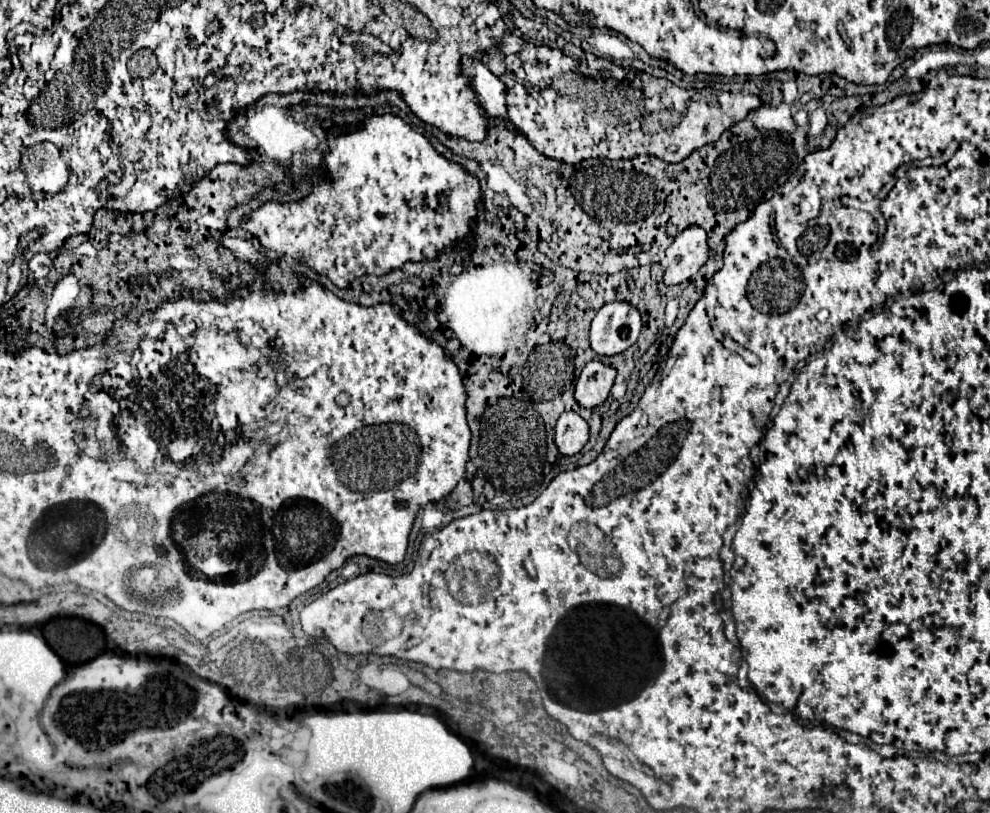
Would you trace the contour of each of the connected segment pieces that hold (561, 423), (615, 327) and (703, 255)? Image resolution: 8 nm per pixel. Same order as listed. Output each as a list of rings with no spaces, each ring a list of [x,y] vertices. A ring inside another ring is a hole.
[[[563,412],[555,426],[555,444],[561,456],[575,456],[589,440],[587,422],[575,412]]]
[[[629,302],[605,304],[591,322],[591,348],[599,356],[615,356],[637,342],[641,316]]]
[[[691,226],[683,230],[667,250],[667,270],[663,282],[667,286],[687,282],[707,260],[707,234],[703,228]]]

